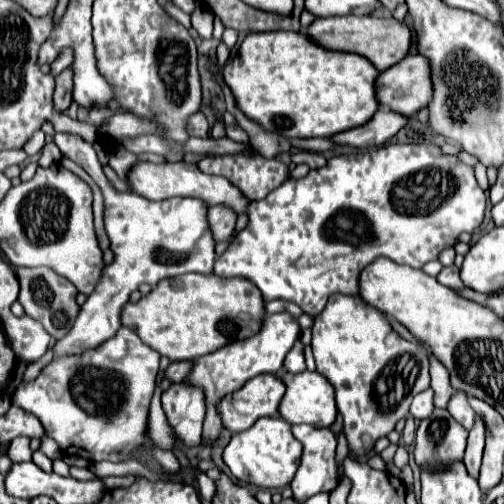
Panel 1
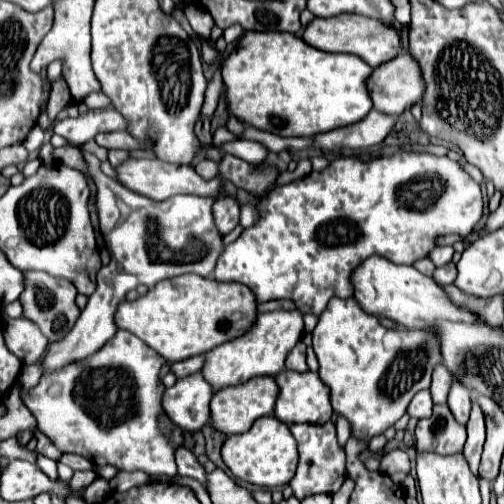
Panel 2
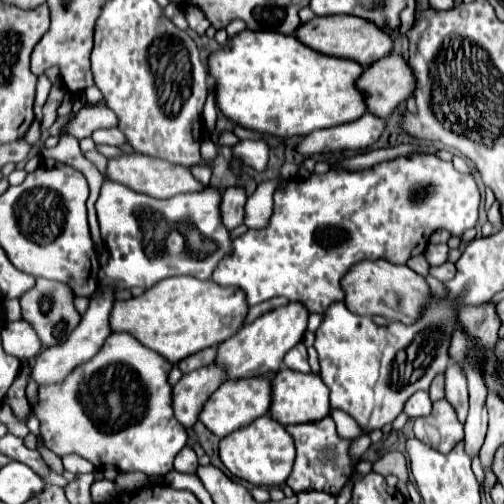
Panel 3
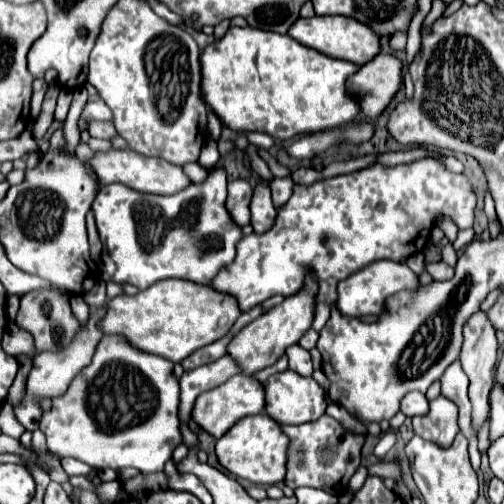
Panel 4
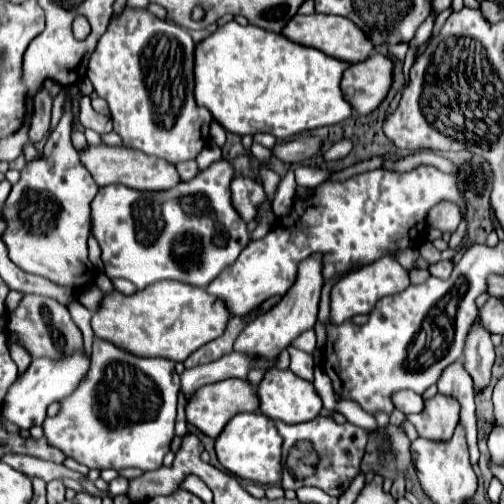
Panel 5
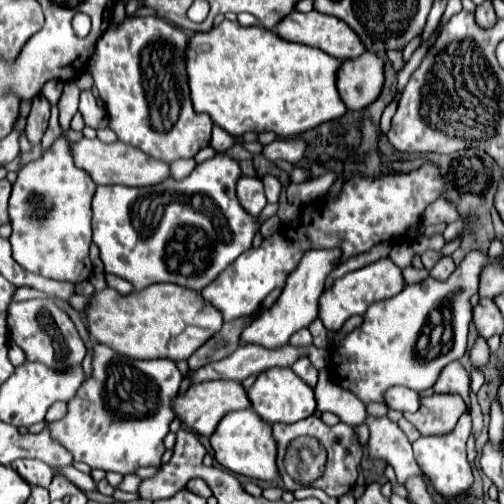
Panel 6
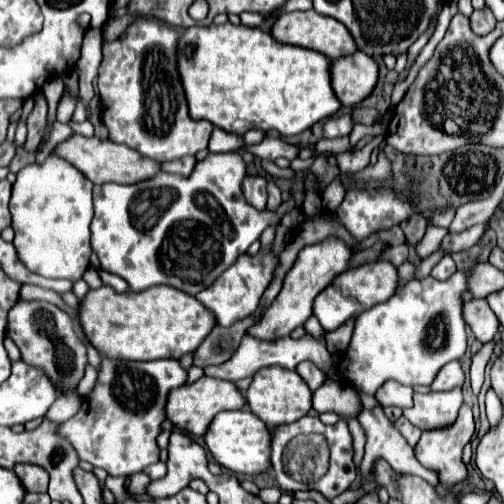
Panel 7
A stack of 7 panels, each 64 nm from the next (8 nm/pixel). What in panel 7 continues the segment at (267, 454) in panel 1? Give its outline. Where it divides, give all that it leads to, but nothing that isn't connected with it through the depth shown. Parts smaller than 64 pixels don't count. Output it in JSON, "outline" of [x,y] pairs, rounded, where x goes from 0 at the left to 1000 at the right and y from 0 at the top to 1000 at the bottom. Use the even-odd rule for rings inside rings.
{"outline":[[[460,813],[437,817],[413,857],[405,861],[405,877],[425,905],[425,913],[464,940],[520,940],[536,929],[536,857],[532,845],[512,833],[496,813]]]}

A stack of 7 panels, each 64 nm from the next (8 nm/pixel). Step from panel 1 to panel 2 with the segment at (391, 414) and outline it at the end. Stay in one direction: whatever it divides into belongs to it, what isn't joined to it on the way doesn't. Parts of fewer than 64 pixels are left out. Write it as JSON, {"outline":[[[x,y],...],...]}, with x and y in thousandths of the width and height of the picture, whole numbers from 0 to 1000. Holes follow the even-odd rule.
{"outline":[[[659,591],[659,595],[651,599],[651,611],[635,623],[631,647],[623,651],[619,667],[623,667],[623,683],[619,683],[619,690],[623,690],[623,698],[627,698],[627,706],[631,706],[631,718],[635,718],[635,734],[631,734],[631,742],[635,742],[639,758],[655,770],[655,798],[659,798],[659,810],[663,810],[671,821],[687,825],[687,829],[694,833],[694,841],[698,841],[698,861],[702,861],[706,869],[726,873],[726,877],[730,877],[738,865],[758,861],[766,849],[782,845],[782,837],[806,817],[806,810],[810,810],[817,786],[821,786],[825,778],[841,774],[841,770],[853,770],[853,746],[857,746],[857,734],[861,734],[869,722],[877,722],[877,706],[873,706],[873,675],[865,675],[865,659],[857,659],[853,651],[849,651],[849,655],[810,655],[810,651],[802,651],[802,647],[790,647],[790,655],[782,655],[782,651],[770,655],[770,651],[762,651],[762,647],[750,639],[746,627],[726,623],[726,619],[710,607],[710,599],[698,595],[698,591],[690,591],[690,595]]]}

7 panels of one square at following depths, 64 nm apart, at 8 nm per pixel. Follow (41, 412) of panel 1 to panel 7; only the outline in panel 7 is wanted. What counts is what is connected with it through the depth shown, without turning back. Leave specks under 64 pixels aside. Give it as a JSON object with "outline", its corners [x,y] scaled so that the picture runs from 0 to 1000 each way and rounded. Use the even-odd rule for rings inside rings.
{"outline":[[[202,710],[187,778],[167,790],[163,813],[147,829],[131,833],[115,857],[143,877],[159,913],[206,929],[218,944],[254,948],[313,917],[310,865],[317,861],[317,841],[329,829],[329,786],[341,770],[365,762],[369,750],[373,738],[353,714],[246,718]]]}

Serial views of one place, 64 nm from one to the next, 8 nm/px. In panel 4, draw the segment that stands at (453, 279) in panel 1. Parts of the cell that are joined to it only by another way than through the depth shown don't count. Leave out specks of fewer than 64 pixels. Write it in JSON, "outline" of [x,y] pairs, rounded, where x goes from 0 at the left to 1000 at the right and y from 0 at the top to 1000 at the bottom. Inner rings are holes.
{"outline":[[[881,516],[849,524],[849,528],[845,528],[845,540],[849,540],[861,556],[893,556],[893,552],[901,548],[901,532],[889,528]]]}

